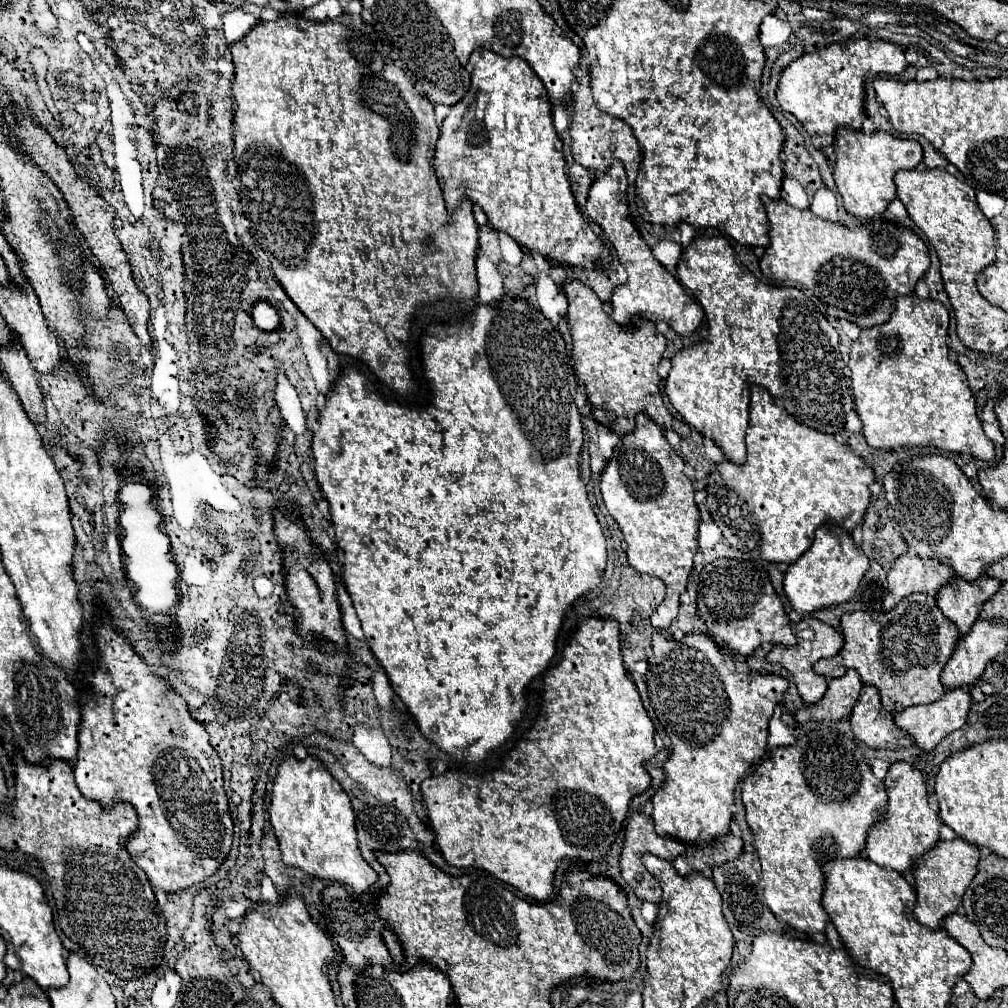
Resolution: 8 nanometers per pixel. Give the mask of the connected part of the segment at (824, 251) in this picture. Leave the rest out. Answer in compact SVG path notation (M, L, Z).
M767 196L761 198L769 216L769 240L771 240L769 246L765 248L765 254L759 260L763 276L781 282L787 280L793 282L819 306L823 316L845 318L849 322L855 322L859 328L871 328L883 324L893 314L897 296L913 292L917 280L923 278L923 274L929 268L929 252L925 242L907 226L877 216L873 220L863 222L861 226L847 228L815 216L809 208L807 210L793 208L781 198L777 200Z

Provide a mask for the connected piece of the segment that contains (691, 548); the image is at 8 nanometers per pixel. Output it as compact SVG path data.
M641 412L635 416L635 430L621 436L621 442L613 448L613 456L601 472L599 488L627 542L629 564L639 572L661 578L667 586L665 600L651 614L651 624L665 630L677 618L679 596L685 592L697 552L699 510L693 500L693 482L685 476L685 462L669 446L661 428Z

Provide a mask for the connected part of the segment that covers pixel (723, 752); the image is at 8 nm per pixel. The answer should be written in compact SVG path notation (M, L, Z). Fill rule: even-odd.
M655 632L651 650L645 682L651 706L673 744L673 752L663 762L665 782L651 800L655 830L661 836L667 834L683 842L703 844L729 830L735 784L747 776L751 762L761 762L767 746L769 718L777 706L777 696L781 696L789 684L777 674L755 676L751 672L737 672L733 656L725 648L719 648L707 634L685 634L681 640L675 640L665 632Z

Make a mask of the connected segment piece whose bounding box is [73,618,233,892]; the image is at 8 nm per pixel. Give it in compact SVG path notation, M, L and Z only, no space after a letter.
M103 618L93 622L91 630L99 658L95 670L81 672L87 688L77 690L81 726L77 732L79 750L73 768L75 782L83 796L89 792L89 798L99 804L113 806L123 800L133 804L137 810L137 830L131 834L127 850L135 864L145 870L153 886L165 892L177 892L215 874L231 848L233 820L223 790L221 760L211 748L205 728L189 714L187 702L171 690L165 678L153 674L145 658L133 650L133 644L111 620Z

